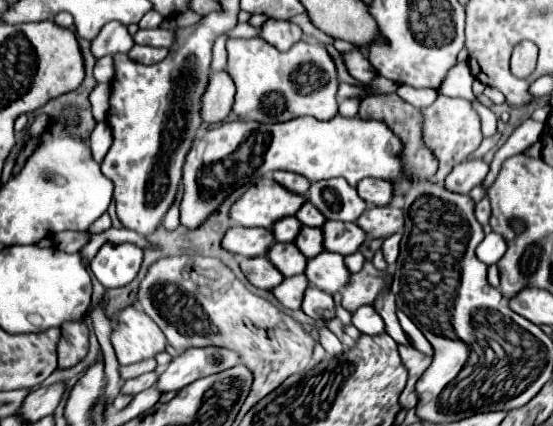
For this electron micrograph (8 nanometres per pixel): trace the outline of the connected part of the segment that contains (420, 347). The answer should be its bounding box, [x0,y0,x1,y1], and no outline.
[397,311,433,357]

